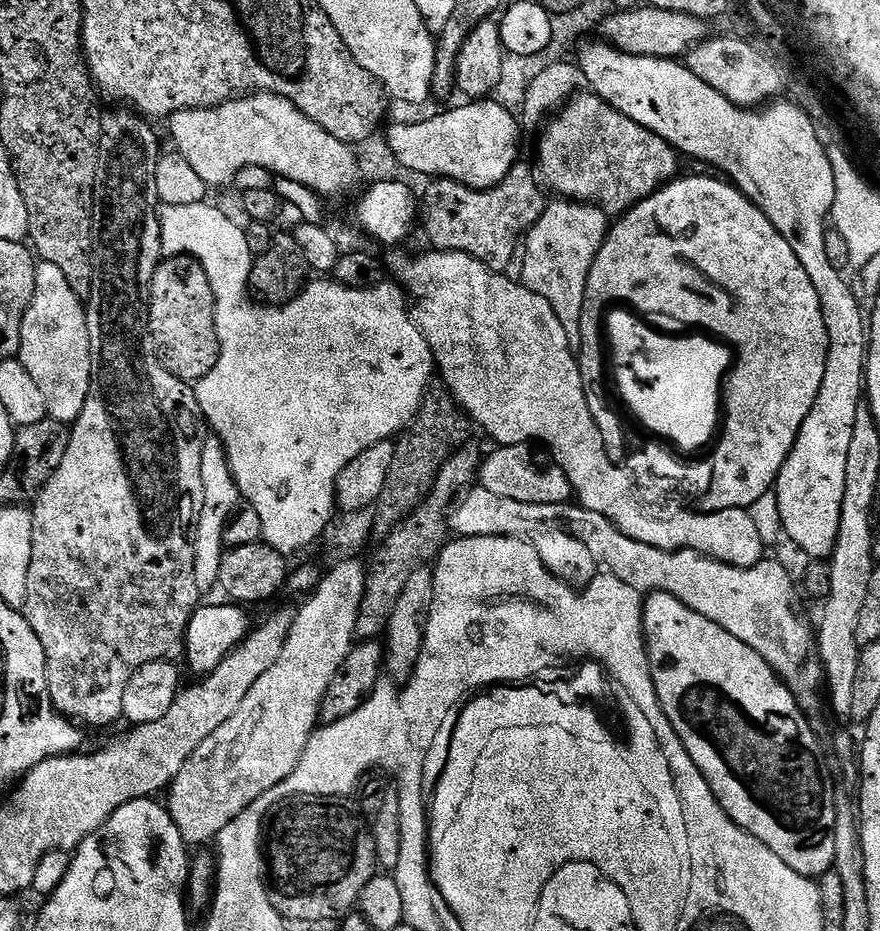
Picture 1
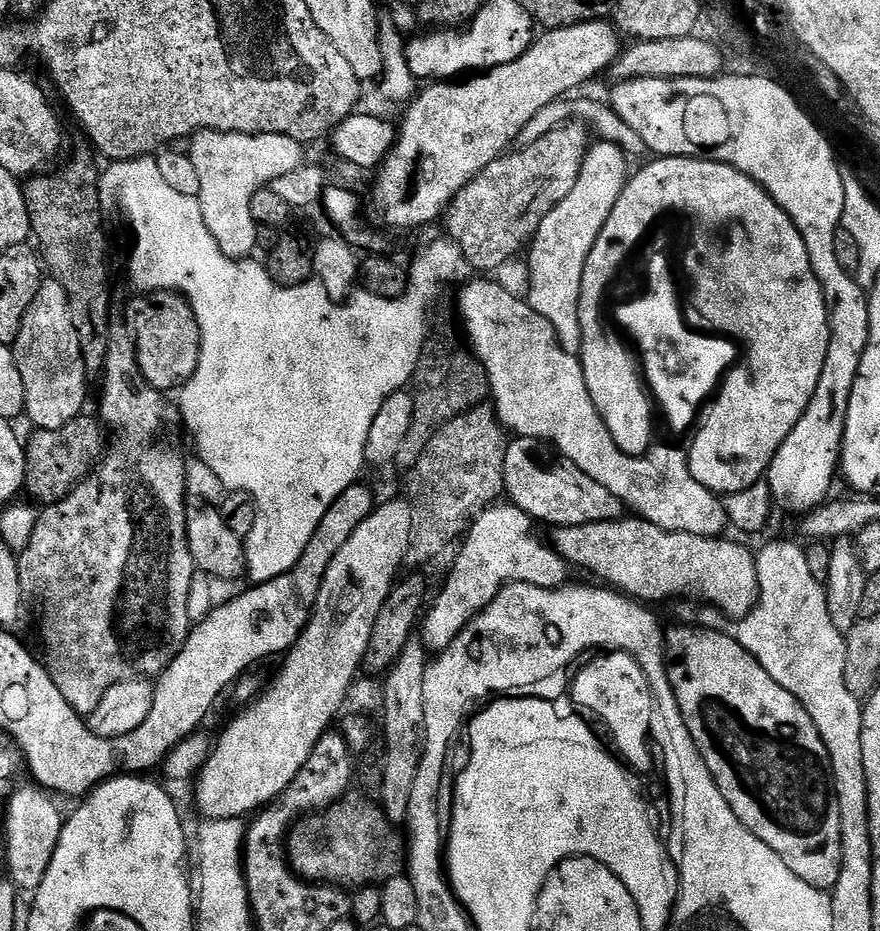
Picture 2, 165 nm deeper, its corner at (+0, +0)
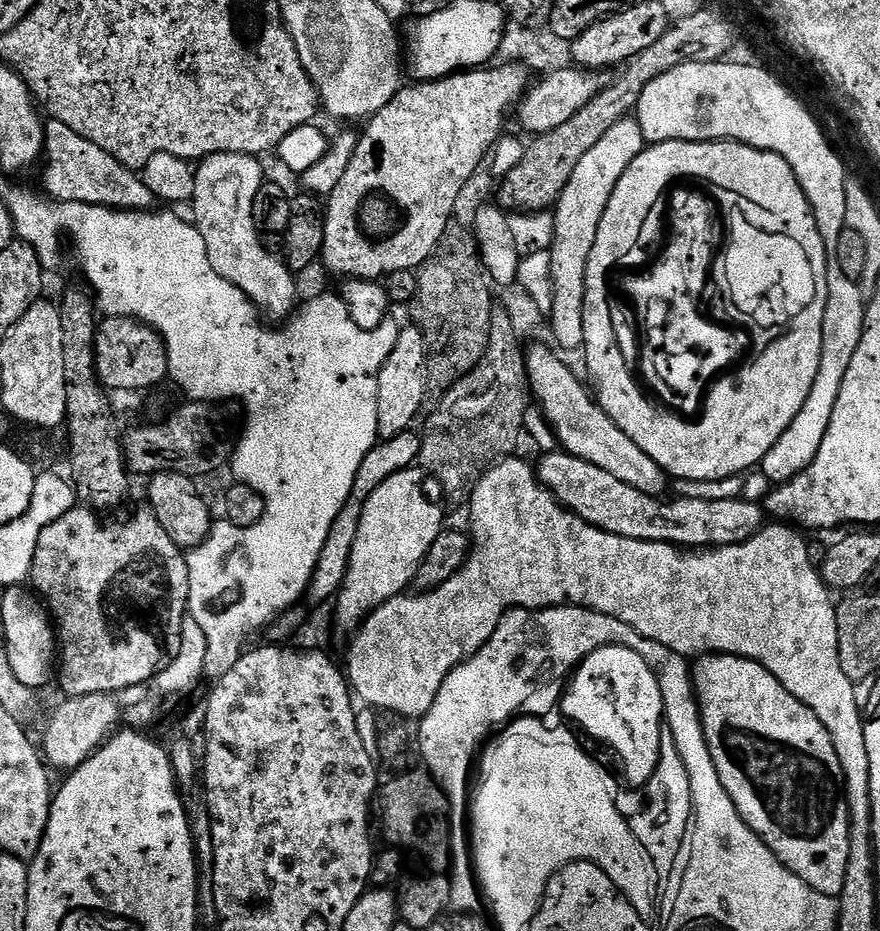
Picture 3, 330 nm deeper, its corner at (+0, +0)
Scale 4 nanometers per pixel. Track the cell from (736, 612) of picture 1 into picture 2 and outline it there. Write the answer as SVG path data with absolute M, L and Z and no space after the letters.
M621 518L618 520L611 520L610 522L590 522L582 526L570 526L569 528L556 528L553 531L552 540L550 539L551 547L559 552L563 560L567 560L569 565L580 568L585 568L588 572L593 572L597 576L597 581L603 582L605 585L611 586L613 589L619 590L623 595L629 598L635 598L640 602L652 602L648 600L672 600L675 596L681 596L684 600L701 600L701 605L714 608L717 612L723 614L725 617L739 618L750 614L752 607L756 604L756 599L759 596L759 588L757 586L756 574L756 557L753 549L748 549L744 544L735 544L729 538L721 538L718 536L699 536L698 534L686 534L685 532L671 532L662 526L654 526L649 520L642 520L639 518Z

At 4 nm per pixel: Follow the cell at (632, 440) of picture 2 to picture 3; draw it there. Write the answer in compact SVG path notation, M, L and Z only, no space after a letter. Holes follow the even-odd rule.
M671 140L671 141L670 141L670 142L662 142L662 143L661 143L661 144L653 144L653 145L651 145L651 146L648 146L648 147L645 147L645 150L644 150L644 152L643 152L643 153L642 153L642 154L638 154L638 158L634 158L634 162L630 162L630 166L629 166L629 167L628 167L628 169L627 169L627 170L626 170L626 174L622 174L622 178L621 178L621 179L620 179L620 181L619 181L619 182L618 182L618 186L614 186L614 194L610 194L610 202L609 202L609 203L608 203L608 205L607 205L607 206L606 206L606 214L602 214L602 222L601 222L601 223L600 223L600 225L599 225L599 226L598 226L598 234L597 234L597 235L596 235L596 237L595 237L595 238L594 238L594 250L590 250L590 262L589 262L589 263L588 263L588 265L587 265L587 266L586 266L586 298L585 298L585 299L584 299L584 347L583 347L583 349L582 349L582 350L616 350L616 352L608 352L608 356L582 356L582 360L583 360L583 363L584 363L584 364L585 364L585 365L586 365L586 367L588 367L588 376L589 376L589 377L588 377L588 376L587 376L587 379L588 379L588 380L589 380L589 381L590 381L590 384L591 384L591 380L590 380L590 379L592 379L592 384L593 384L593 385L592 385L592 384L591 384L591 387L592 387L592 388L593 388L593 389L594 389L594 399L595 399L595 401L596 401L596 403L597 403L597 404L599 404L599 405L600 405L600 408L601 408L601 409L602 409L602 410L603 410L603 412L604 412L604 413L605 413L605 414L606 414L606 415L608 415L608 416L609 416L609 417L610 417L610 419L612 419L612 420L613 420L613 422L615 422L615 424L616 424L616 423L618 423L618 422L622 422L622 420L624 420L624 418L626 418L626 416L628 416L628 414L632 414L632 412L634 412L634 410L636 410L636 402L644 402L644 404L648 404L648 408L652 408L652 412L656 412L656 416L668 416L668 420L676 420L676 424L688 424L688 428L692 428L692 436L690 436L690 480L721 480L721 479L722 479L722 478L730 478L730 477L731 477L731 476L738 476L738 475L741 475L741 474L744 474L744 473L747 473L747 471L746 471L746 470L747 470L747 468L753 468L753 469L755 469L755 468L756 468L756 467L757 467L757 465L759 465L759 463L760 463L760 461L761 461L761 460L763 460L763 458L764 458L764 455L765 455L765 454L766 454L766 453L768 453L768 451L769 451L769 450L771 450L771 448L772 448L772 447L773 447L773 446L774 446L774 442L778 442L778 438L782 438L782 434L783 434L783 433L784 433L784 431L785 431L785 430L786 430L786 426L790 426L790 422L794 422L794 418L795 418L795 417L796 417L796 415L797 415L797 414L798 414L798 410L802 410L802 406L803 406L803 405L804 405L804 403L805 403L805 402L806 402L806 398L810 398L810 386L814 386L814 378L818 378L818 370L819 370L819 369L820 369L820 363L821 363L821 362L822 362L822 318L823 318L823 317L824 317L824 307L825 307L825 306L826 306L826 298L827 298L827 297L828 297L828 258L829 258L829 255L830 255L830 254L829 254L829 253L828 253L828 252L827 252L827 251L826 251L826 250L825 250L825 248L824 248L824 239L823 239L823 238L822 238L822 234L821 234L821 233L820 233L820 231L819 231L819 230L818 230L818 226L817 226L817 225L816 225L816 219L815 219L815 218L814 218L814 214L813 214L813 213L812 213L812 207L811 207L811 206L810 206L810 202L809 202L809 201L808 201L808 199L807 199L807 198L806 198L806 194L805 194L805 193L804 193L804 191L803 191L803 190L802 190L802 186L801 186L801 185L800 185L800 183L799 183L799 182L798 182L798 178L797 178L797 177L796 177L796 175L795 175L795 174L794 174L794 170L793 170L793 169L792 169L792 167L790 167L790 165L789 165L789 164L788 164L788 163L787 163L787 162L786 162L786 158L782 158L782 157L781 157L781 156L779 156L779 155L778 155L778 154L774 154L774 153L773 153L773 152L767 152L767 151L766 151L766 150L762 150L762 149L761 149L761 148L755 148L755 147L754 147L754 146L750 146L750 145L749 145L749 144L740 144L740 143L739 143L739 142L738 142L738 141L736 141L736 140L707 140L707 141L706 141L706 142L686 142L686 141L685 141L685 140ZM680 172L692 172L692 176L708 176L708 180L716 180L716 184L724 184L724 188L732 188L732 192L744 192L744 196L748 196L748 200L756 200L756 204L764 204L764 208L780 208L780 212L784 212L784 216L792 216L792 236L796 236L796 240L800 240L800 244L804 244L804 248L808 248L808 256L812 256L812 264L816 264L816 284L820 284L820 296L816 296L816 304L812 304L812 308L808 308L808 312L804 312L804 316L800 316L800 320L796 320L796 328L792 328L792 336L784 336L784 340L780 340L780 344L776 344L776 348L772 348L772 352L768 352L768 356L764 356L764 360L760 360L760 364L752 364L752 368L748 368L748 372L744 372L744 376L732 376L732 380L724 380L724 384L720 384L720 388L716 388L716 392L712 392L712 400L708 400L708 416L707 416L707 417L704 417L704 416L698 416L698 400L682 400L682 404L676 404L676 402L670 402L670 400L668 400L668 410L666 410L666 406L664 406L664 410L662 410L662 408L660 408L660 406L654 406L654 404L652 404L652 400L646 400L646 402L644 402L644 400L640 400L640 392L636 392L636 388L632 388L632 380L628 380L628 368L624 368L624 360L620 360L620 348L616 348L616 336L612 336L612 320L608 320L608 304L604 304L604 272L608 272L608 264L616 264L616 260L620 260L620 256L624 256L624 248L632 248L632 240L636 240L636 232L640 232L640 220L644 220L644 212L648 212L648 204L652 204L652 200L656 200L656 192L660 192L660 188L664 188L664 184L668 184L668 180L672 180L672 176L680 176Z

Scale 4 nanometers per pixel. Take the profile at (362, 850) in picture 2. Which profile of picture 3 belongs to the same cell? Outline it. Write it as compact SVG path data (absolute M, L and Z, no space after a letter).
M405 770L389 784L381 783L374 800L374 816L380 819L380 828L392 844L401 844L404 848L416 848L416 852L429 864L431 871L444 874L452 864L454 845L448 837L448 804L440 785L432 773L427 770L412 772Z

